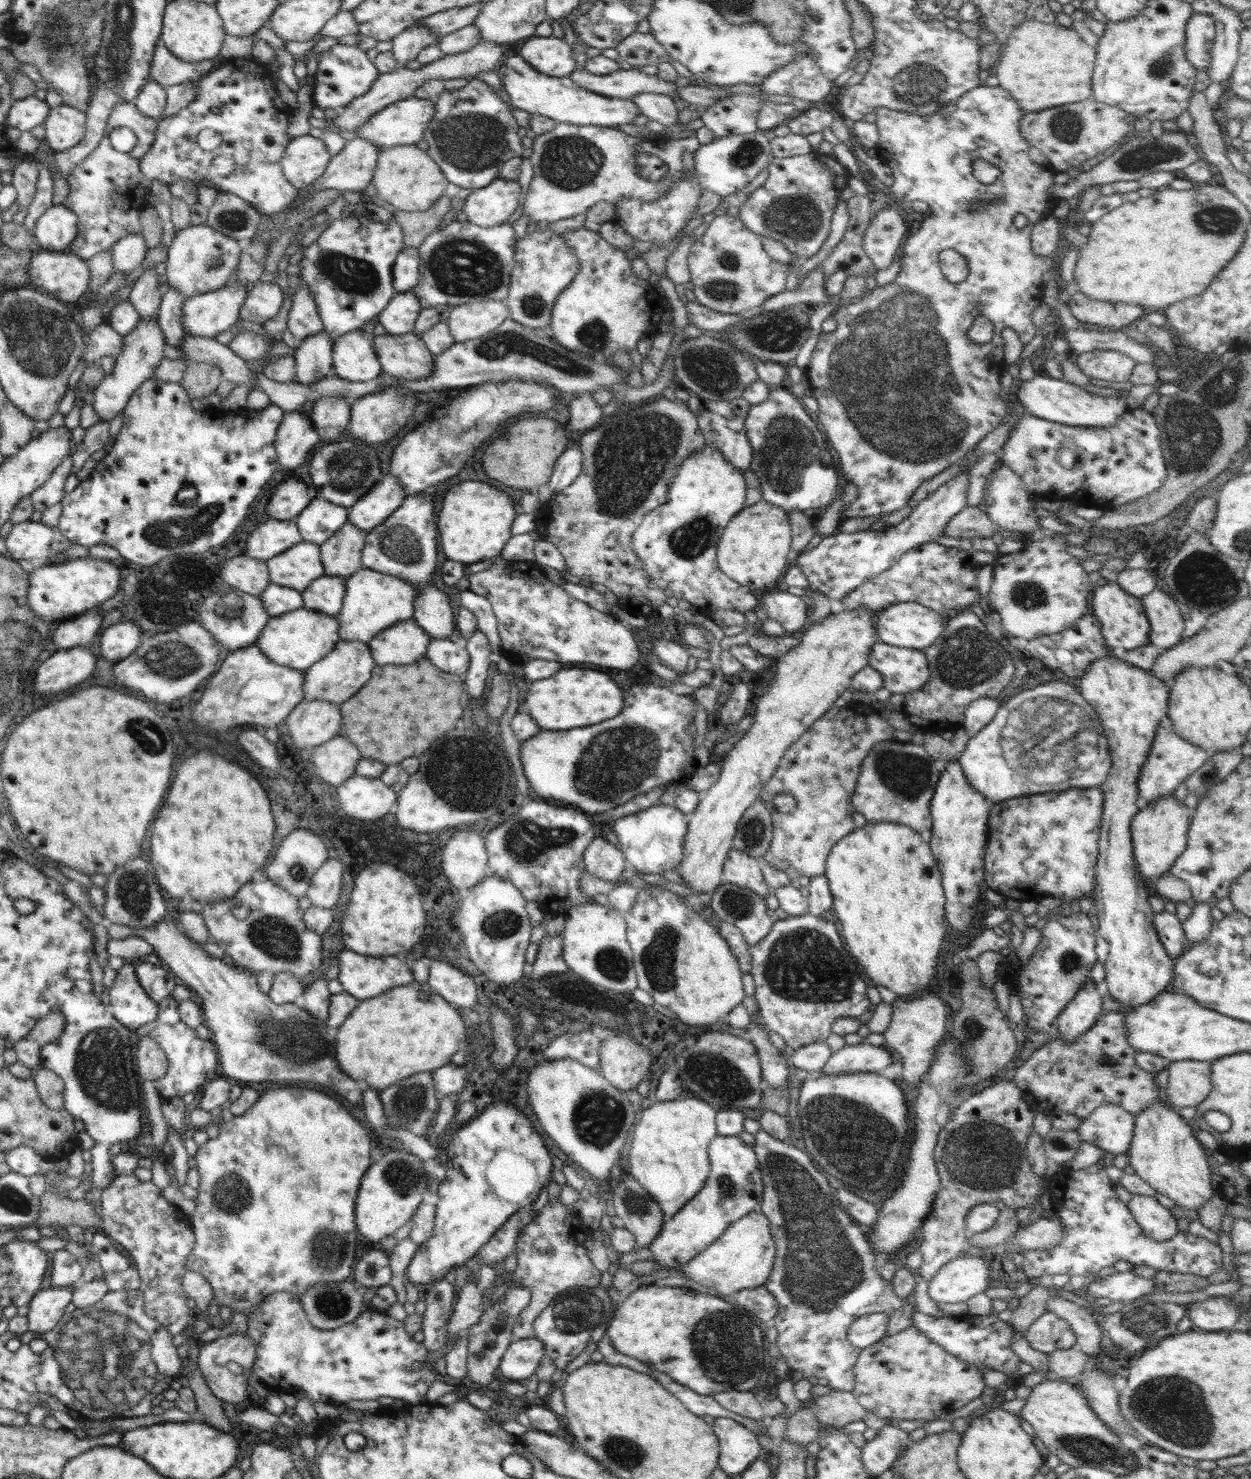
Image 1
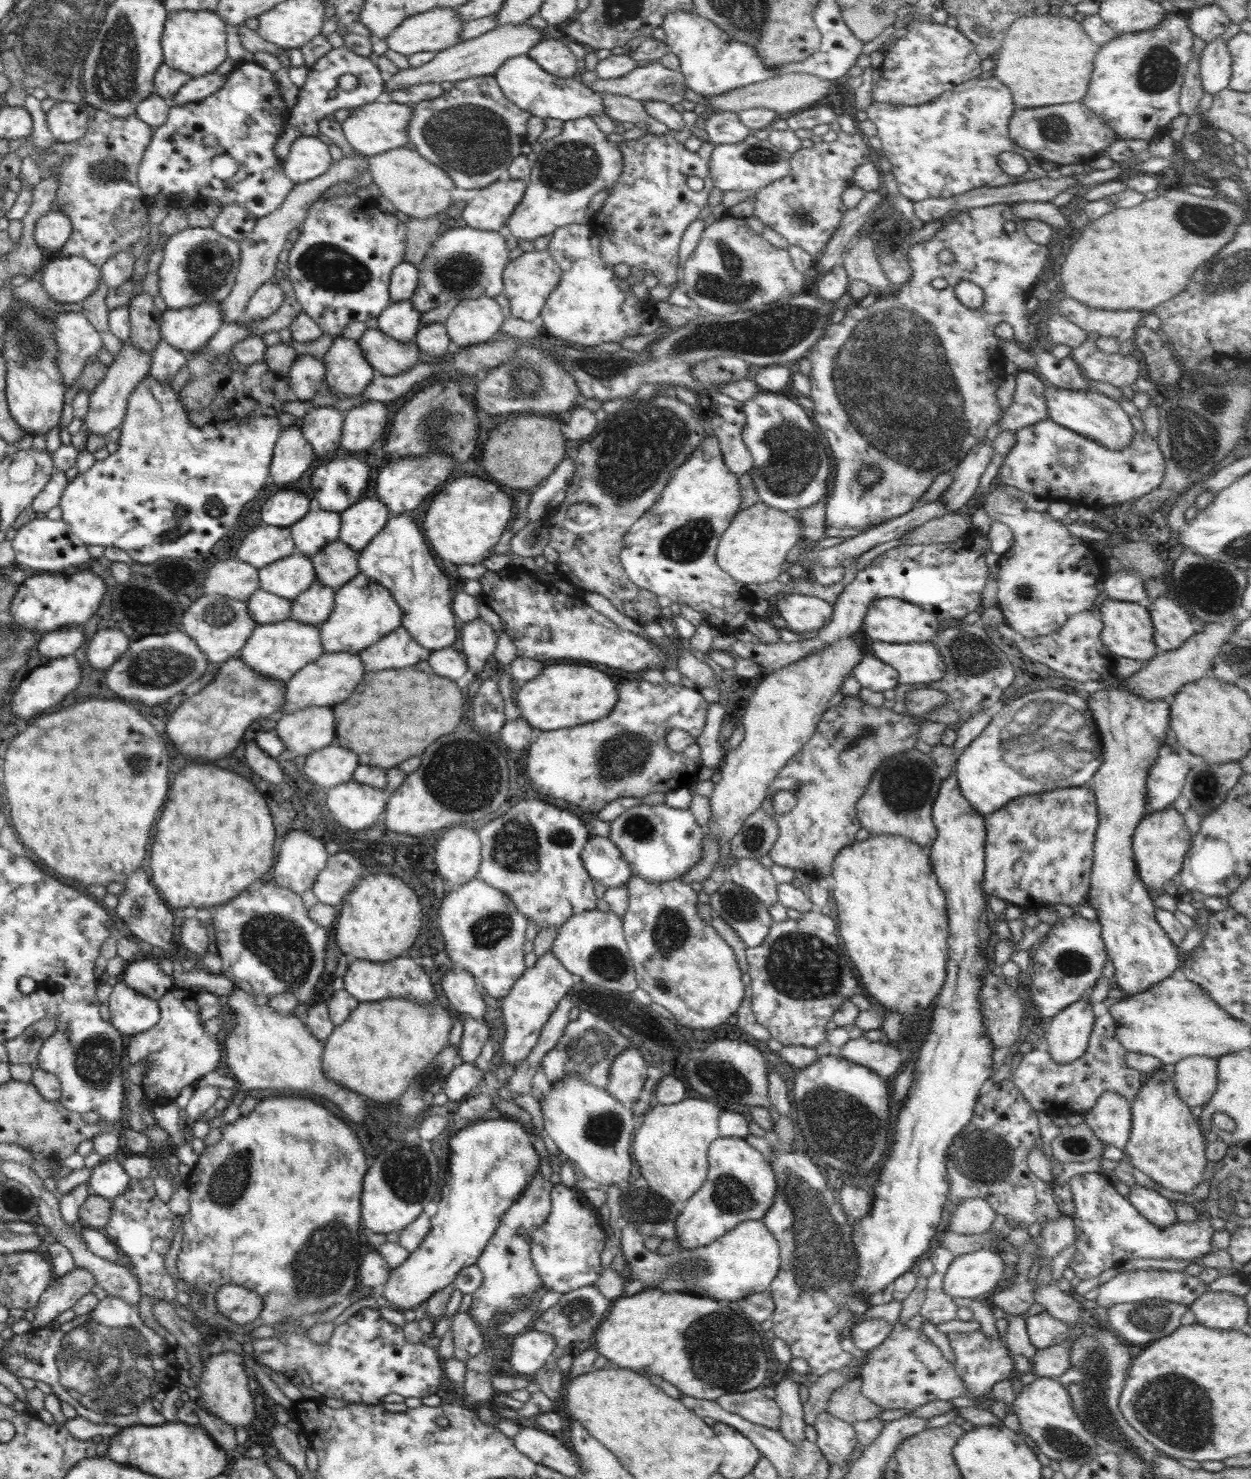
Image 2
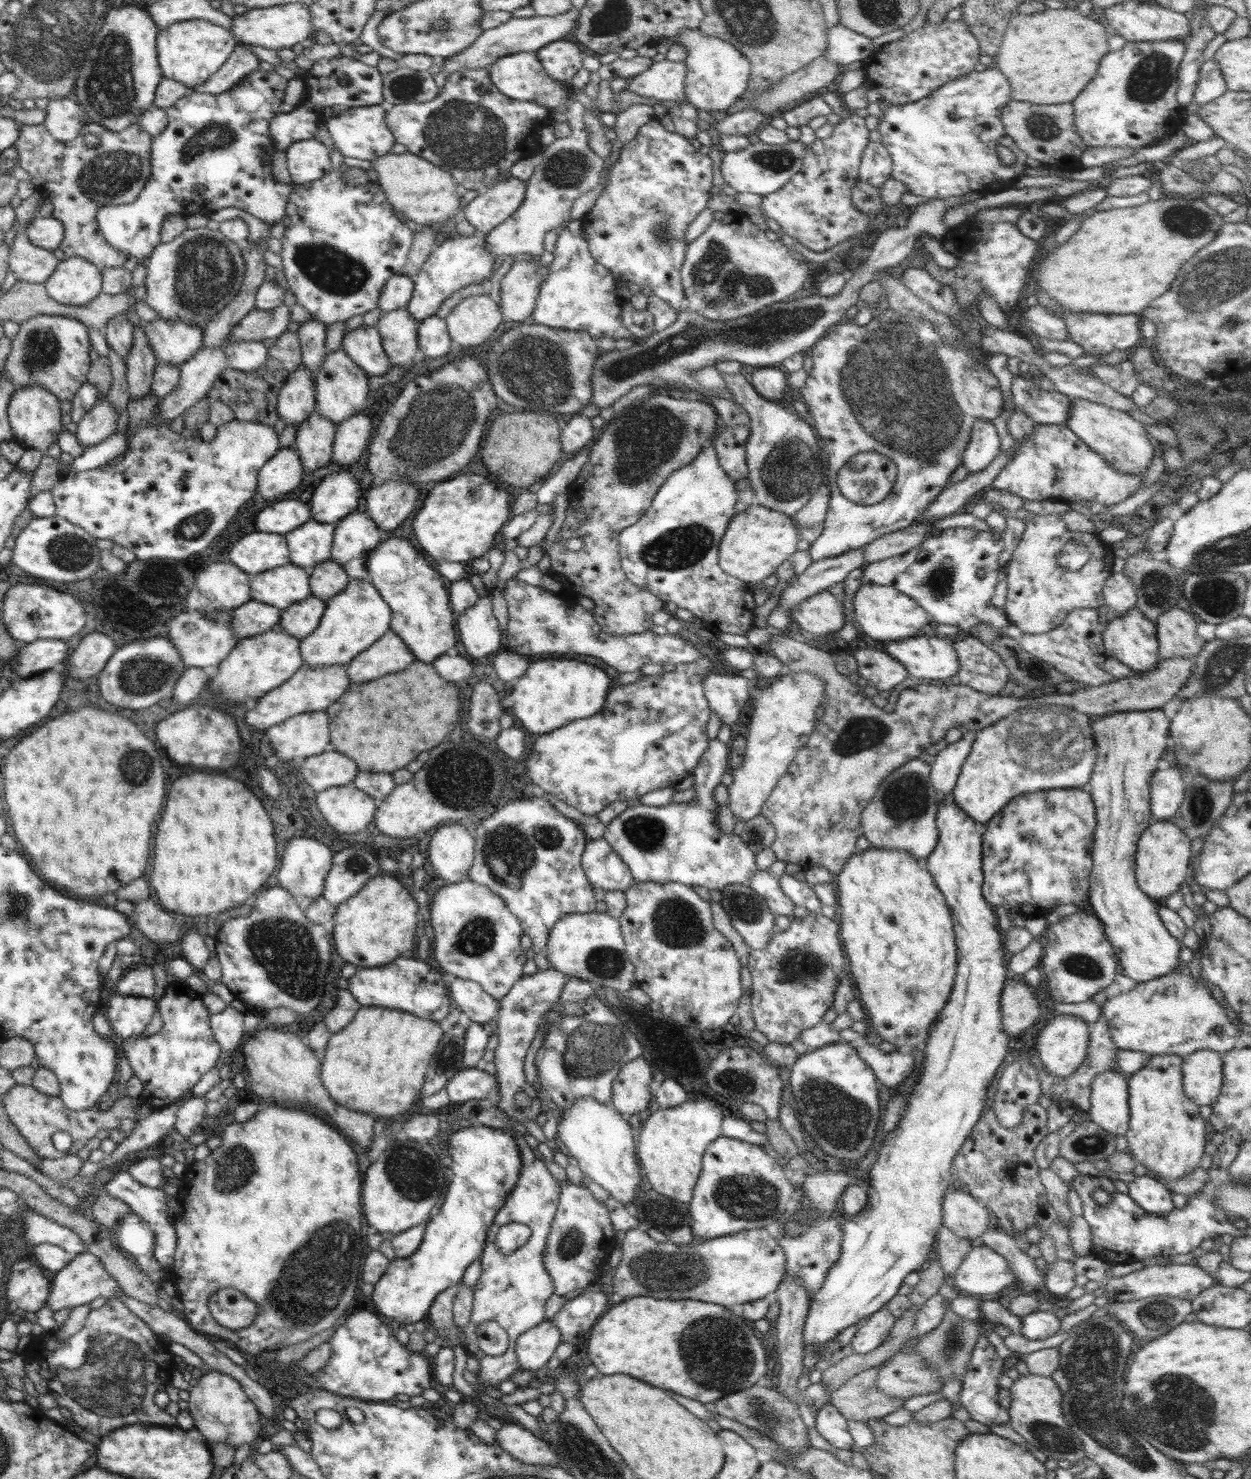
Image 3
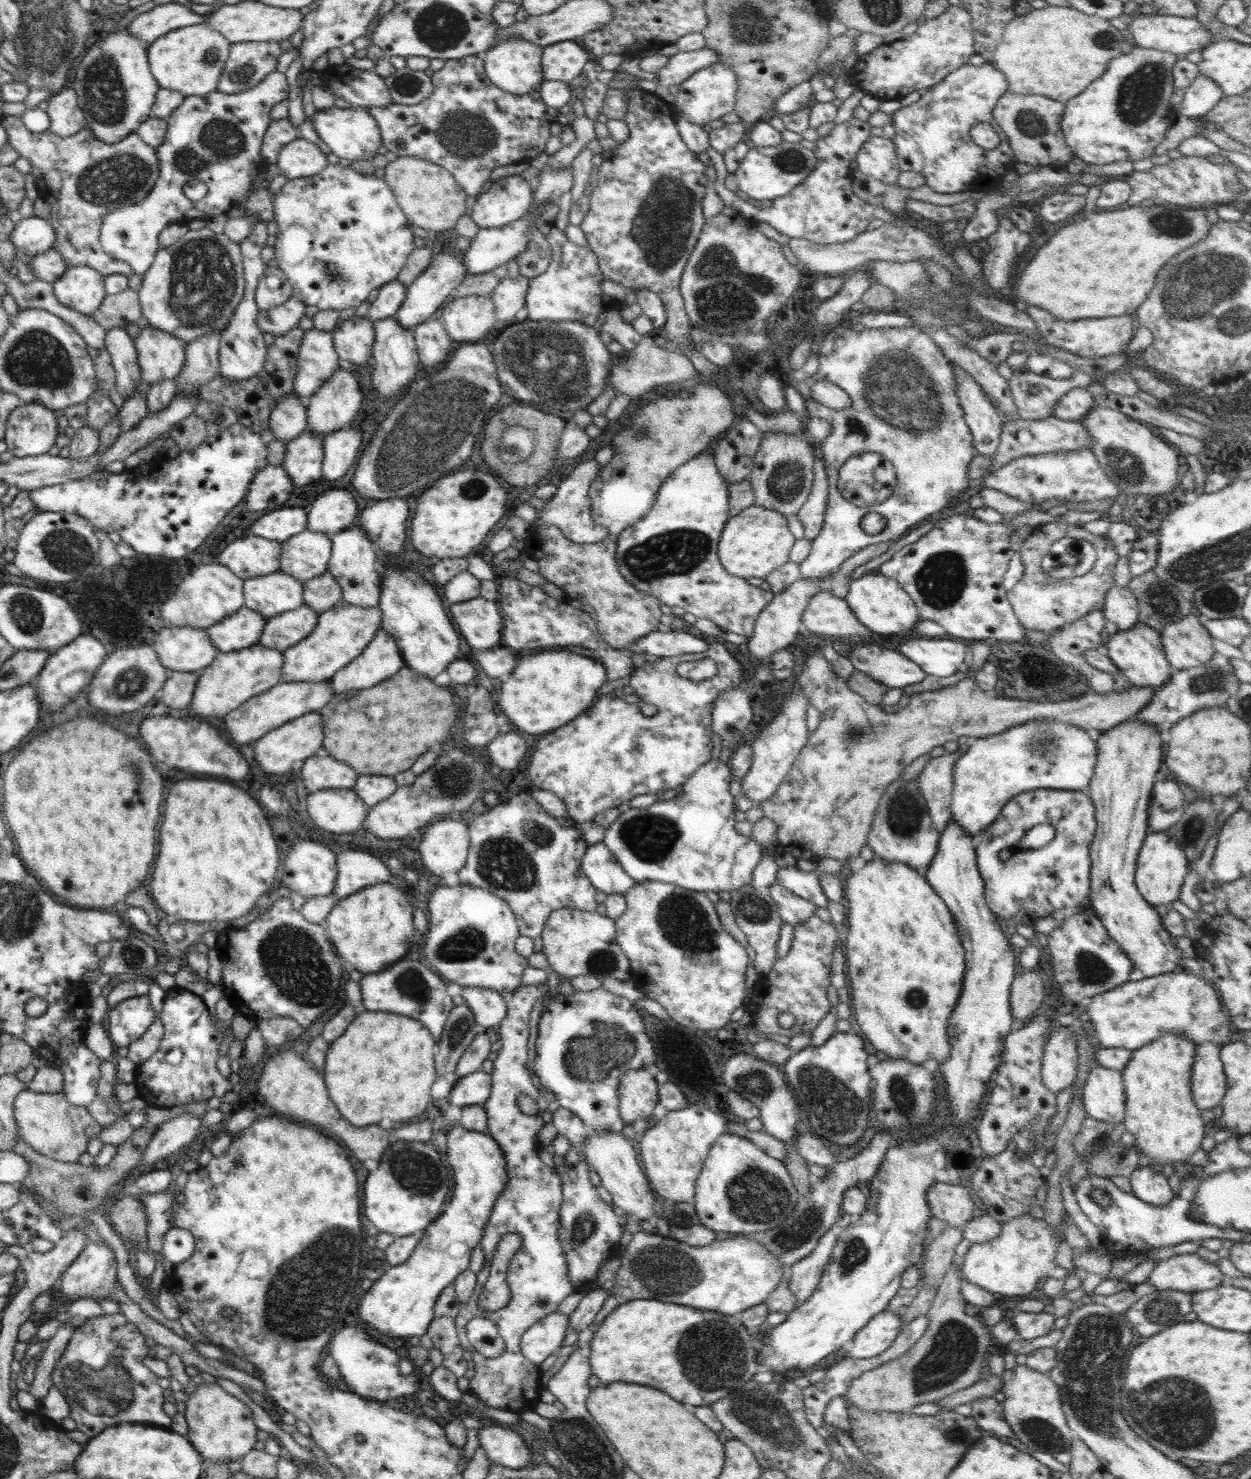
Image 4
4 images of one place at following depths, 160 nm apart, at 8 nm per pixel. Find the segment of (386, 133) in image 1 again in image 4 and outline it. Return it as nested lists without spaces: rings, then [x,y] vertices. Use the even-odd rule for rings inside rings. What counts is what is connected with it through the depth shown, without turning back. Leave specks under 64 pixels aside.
[[[333,104],[332,107],[318,109],[312,117],[312,126],[332,154],[347,161],[372,159],[383,145],[378,123],[365,108],[338,108]]]

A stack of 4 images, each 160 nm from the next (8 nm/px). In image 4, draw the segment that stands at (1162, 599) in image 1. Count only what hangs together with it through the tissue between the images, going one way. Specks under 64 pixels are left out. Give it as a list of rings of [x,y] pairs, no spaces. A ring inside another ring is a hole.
[[[1190,613],[1179,621],[1166,623],[1159,637],[1165,657],[1178,670],[1202,666],[1215,653],[1212,636],[1198,621],[1198,614]]]

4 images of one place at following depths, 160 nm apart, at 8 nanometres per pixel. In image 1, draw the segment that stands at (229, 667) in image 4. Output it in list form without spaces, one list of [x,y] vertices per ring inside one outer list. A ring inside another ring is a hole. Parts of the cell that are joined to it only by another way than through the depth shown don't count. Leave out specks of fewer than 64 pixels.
[[[302,607],[280,616],[269,617],[255,644],[276,664],[304,671],[335,647],[339,641],[339,628],[340,623],[336,617]]]

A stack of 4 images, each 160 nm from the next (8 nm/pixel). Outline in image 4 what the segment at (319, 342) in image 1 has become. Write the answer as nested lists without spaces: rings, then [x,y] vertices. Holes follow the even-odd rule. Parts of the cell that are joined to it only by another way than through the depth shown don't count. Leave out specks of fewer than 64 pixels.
[[[292,393],[278,402],[269,417],[269,429],[276,440],[291,442],[307,429],[305,403]]]

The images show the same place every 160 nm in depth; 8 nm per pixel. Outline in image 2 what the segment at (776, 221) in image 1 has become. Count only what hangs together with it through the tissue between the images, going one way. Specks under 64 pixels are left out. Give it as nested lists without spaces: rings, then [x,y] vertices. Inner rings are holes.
[[[841,130],[837,136],[836,141],[832,142],[821,141],[816,144],[804,144],[797,154],[789,158],[789,171],[784,178],[773,180],[764,188],[755,191],[753,215],[764,225],[767,224],[767,227],[786,238],[789,244],[800,246],[813,257],[817,257],[825,249],[828,241],[836,232],[839,222],[847,212],[841,194],[844,194],[846,187],[853,185],[853,172],[856,167],[874,157],[874,151],[859,131],[850,135]]]

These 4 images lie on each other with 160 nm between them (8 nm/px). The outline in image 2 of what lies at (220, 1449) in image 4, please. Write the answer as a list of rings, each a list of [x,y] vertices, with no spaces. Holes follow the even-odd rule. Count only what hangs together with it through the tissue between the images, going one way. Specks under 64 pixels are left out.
[[[221,1351],[210,1356],[204,1362],[201,1371],[201,1380],[197,1386],[199,1401],[208,1414],[224,1420],[224,1424],[232,1430],[246,1429],[256,1416],[255,1400],[253,1398],[253,1382],[244,1371],[243,1360],[233,1351]]]

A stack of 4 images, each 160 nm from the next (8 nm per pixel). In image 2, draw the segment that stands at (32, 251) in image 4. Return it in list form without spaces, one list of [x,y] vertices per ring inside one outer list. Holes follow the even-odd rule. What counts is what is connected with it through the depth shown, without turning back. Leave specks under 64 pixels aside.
[[[49,211],[36,221],[33,235],[42,250],[53,253],[66,244],[71,234],[71,220],[59,211]]]

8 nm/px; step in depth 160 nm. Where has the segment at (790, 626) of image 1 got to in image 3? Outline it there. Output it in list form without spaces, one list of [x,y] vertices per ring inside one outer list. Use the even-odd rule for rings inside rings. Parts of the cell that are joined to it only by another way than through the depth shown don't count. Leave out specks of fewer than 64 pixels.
[[[829,591],[801,600],[791,612],[791,620],[803,631],[818,636],[838,631],[844,626],[843,605]]]

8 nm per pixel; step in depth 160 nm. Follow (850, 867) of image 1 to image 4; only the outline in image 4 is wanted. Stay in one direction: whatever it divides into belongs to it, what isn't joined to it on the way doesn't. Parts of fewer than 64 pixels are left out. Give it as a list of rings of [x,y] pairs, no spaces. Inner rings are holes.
[[[875,856],[858,872],[849,872],[844,882],[850,925],[844,950],[855,1022],[872,1046],[888,1054],[890,1059],[926,1065],[932,1074],[940,1074],[939,1064],[950,1059],[948,1020],[960,996],[964,971],[967,970],[965,951],[952,914],[942,898],[930,888],[926,878],[903,862]]]

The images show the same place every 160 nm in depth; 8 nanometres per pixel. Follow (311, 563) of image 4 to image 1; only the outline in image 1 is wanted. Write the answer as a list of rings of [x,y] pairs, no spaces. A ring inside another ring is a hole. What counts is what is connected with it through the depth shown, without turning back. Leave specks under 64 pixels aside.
[[[314,496],[294,520],[304,542],[322,545],[348,521],[349,509]]]

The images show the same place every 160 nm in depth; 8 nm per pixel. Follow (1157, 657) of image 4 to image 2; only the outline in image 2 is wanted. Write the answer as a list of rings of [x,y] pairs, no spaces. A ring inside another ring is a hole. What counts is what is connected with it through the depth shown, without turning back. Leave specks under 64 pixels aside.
[[[1106,599],[1100,606],[1100,614],[1103,622],[1101,639],[1112,654],[1145,662],[1158,652],[1153,639],[1153,622],[1147,607],[1128,601]]]

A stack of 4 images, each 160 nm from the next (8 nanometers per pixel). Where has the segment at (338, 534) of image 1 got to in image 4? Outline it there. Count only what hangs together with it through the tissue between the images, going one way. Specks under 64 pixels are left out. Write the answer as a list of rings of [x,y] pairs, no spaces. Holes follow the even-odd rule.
[[[328,572],[309,578],[303,585],[304,602],[318,615],[330,610],[343,599],[339,582]]]

